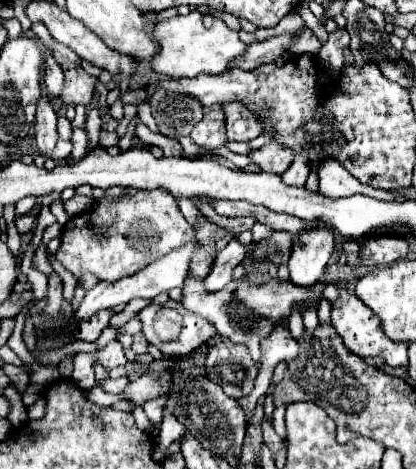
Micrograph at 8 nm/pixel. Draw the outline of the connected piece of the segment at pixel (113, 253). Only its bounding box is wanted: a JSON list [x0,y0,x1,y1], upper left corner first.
[56,186,194,282]

